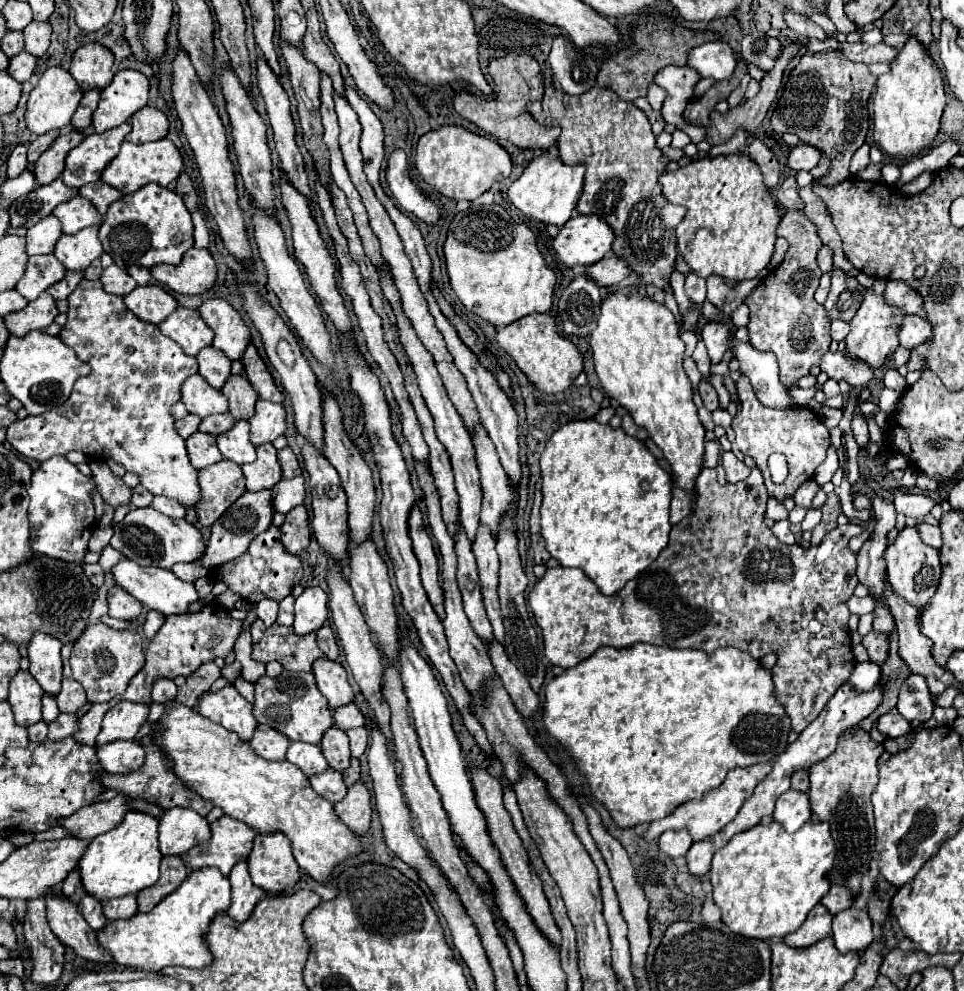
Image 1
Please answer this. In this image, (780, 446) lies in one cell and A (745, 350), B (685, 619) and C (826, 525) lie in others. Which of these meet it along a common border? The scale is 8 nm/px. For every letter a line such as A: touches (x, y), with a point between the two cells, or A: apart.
A: touches (759, 399)
B: touches (763, 480)
C: apart

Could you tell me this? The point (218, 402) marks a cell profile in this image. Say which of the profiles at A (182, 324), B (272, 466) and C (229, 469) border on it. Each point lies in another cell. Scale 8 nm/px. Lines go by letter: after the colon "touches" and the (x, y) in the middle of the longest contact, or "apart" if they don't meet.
A: apart
B: apart
C: apart

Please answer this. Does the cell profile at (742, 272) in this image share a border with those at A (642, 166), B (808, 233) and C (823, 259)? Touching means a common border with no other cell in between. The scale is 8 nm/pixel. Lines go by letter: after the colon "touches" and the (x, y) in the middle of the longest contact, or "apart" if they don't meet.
A: touches (672, 203)
B: touches (777, 225)
C: apart

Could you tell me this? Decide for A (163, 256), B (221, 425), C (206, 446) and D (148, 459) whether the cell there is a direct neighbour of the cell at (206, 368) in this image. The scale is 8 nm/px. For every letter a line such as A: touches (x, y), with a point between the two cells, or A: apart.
A: apart
B: apart
C: apart
D: touches (197, 363)

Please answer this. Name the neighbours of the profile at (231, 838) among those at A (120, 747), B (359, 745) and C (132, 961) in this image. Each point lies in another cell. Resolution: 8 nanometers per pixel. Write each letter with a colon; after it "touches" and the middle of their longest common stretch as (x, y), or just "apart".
A: apart
B: apart
C: touches (212, 867)

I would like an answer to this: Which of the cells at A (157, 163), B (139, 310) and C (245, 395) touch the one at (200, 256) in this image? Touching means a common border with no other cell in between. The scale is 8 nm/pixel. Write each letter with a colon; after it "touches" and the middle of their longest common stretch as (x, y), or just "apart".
A: apart
B: touches (161, 285)
C: apart

